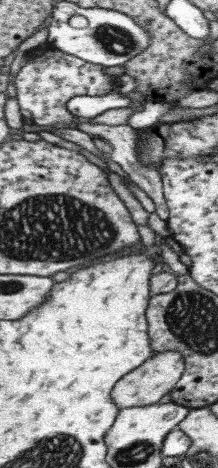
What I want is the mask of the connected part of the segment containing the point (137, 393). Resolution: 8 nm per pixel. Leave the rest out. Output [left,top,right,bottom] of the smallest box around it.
[110,351,184,409]

